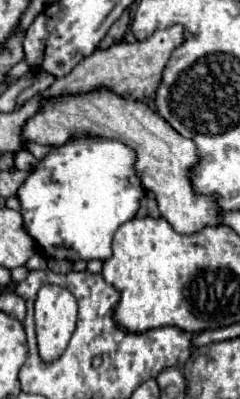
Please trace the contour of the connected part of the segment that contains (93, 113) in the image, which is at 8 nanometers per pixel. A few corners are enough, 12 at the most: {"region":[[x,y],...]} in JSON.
{"region":[[106,87],[44,99],[26,139],[112,137],[178,233],[222,225],[194,141]]}

